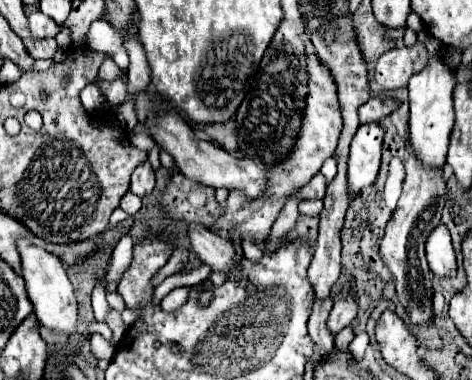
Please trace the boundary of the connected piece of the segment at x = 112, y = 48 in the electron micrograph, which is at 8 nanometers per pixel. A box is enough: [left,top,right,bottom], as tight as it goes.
[88,20,128,70]

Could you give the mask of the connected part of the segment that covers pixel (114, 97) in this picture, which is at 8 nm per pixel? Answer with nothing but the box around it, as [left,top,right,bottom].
[96,78,126,104]

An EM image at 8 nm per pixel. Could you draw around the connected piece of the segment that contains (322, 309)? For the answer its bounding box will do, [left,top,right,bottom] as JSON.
[308,300,334,358]

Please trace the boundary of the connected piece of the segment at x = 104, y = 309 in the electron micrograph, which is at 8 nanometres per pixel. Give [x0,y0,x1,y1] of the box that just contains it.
[92,282,110,322]

